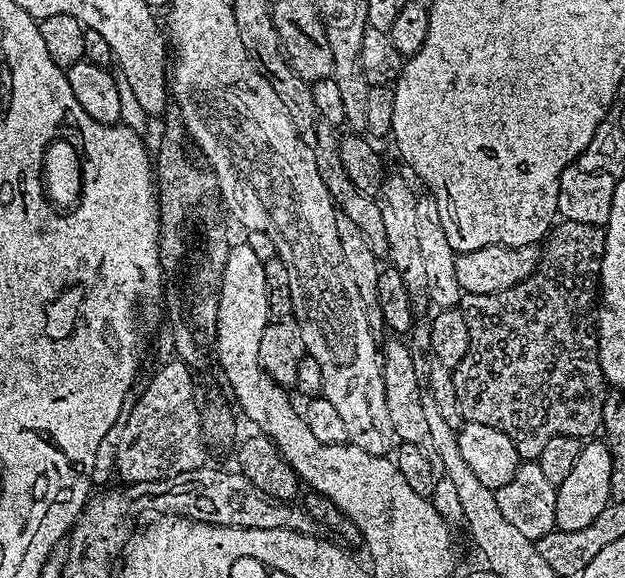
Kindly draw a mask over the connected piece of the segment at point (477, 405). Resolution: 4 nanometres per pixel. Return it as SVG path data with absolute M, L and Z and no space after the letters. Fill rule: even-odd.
M560 220L542 242L539 265L533 271L533 275L529 275L529 279L489 295L463 293L460 296L458 308L462 309L465 315L465 323L469 323L469 351L465 351L465 359L461 359L461 363L451 374L453 387L457 391L459 410L463 412L464 421L485 423L485 427L497 427L497 431L505 431L505 435L513 439L513 447L517 447L523 461L535 461L539 458L541 450L545 448L545 443L549 443L549 439L557 435L587 439L600 432L601 407L605 407L605 395L609 392L607 380L599 366L599 326L597 324L599 272L606 238L606 232L598 225Z

